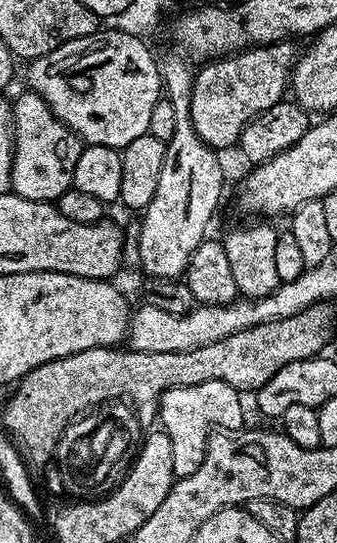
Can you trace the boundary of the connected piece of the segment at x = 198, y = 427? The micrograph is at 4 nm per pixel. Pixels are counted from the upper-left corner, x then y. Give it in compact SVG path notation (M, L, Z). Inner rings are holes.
M219 381L196 383L196 387L176 387L162 393L158 400L157 420L160 429L171 440L175 478L200 471L200 463L204 463L206 448L215 431L238 431L243 428L242 397L239 390Z

